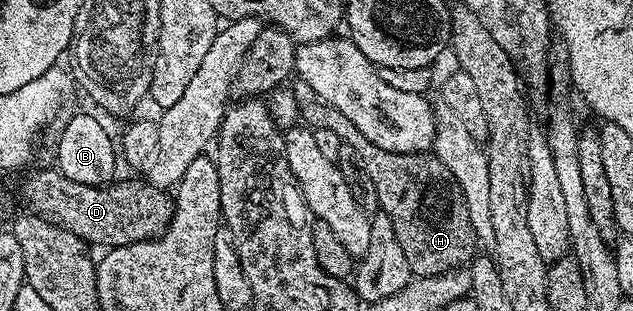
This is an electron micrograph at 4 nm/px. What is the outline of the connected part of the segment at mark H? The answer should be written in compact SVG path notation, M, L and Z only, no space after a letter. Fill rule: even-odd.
M301 79L295 80L289 86L289 90L296 99L298 116L305 128L332 131L342 140L343 145L352 147L356 150L356 155L360 155L360 163L364 163L364 171L368 171L368 176L372 178L372 183L376 186L378 208L388 215L388 219L392 219L392 227L396 229L396 239L400 239L400 247L404 247L404 255L408 258L408 267L414 277L435 277L453 273L461 270L475 256L476 238L472 223L468 219L468 207L464 203L461 193L457 191L441 193L438 190L442 185L444 170L437 157L429 152L384 151L384 147L376 147L376 143L364 139L364 135L356 128L356 123L352 123L352 119L347 119L340 112L340 107L332 107L332 103L328 103L328 99L320 99L320 95L316 95L316 90L308 87L308 83L304 83Z

